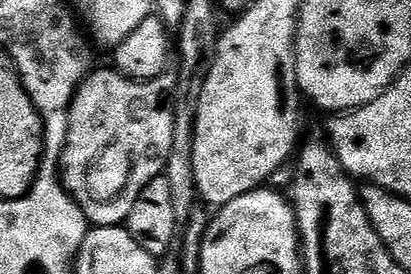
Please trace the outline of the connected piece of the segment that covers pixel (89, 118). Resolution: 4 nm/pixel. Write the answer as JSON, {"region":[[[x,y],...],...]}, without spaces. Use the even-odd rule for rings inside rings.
{"region":[[[98,68],[90,73],[77,88],[76,93],[73,94],[73,101],[69,104],[69,130],[63,147],[63,155],[61,156],[61,184],[73,196],[73,201],[81,208],[83,215],[89,221],[90,226],[93,227],[98,225],[121,225],[128,222],[131,215],[131,207],[135,207],[135,199],[139,199],[143,187],[147,187],[147,183],[151,183],[151,179],[164,174],[165,165],[169,162],[169,156],[173,150],[173,136],[175,135],[175,111],[173,106],[179,93],[177,90],[177,78],[172,72],[166,71],[153,81],[131,81],[128,77],[117,72],[116,68],[108,68]]]}

